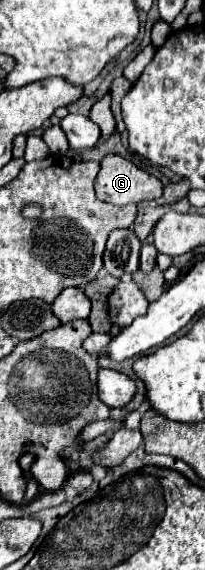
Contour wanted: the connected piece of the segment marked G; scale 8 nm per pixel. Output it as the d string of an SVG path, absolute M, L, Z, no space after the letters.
M107 154L101 160L95 192L99 200L123 206L157 200L163 194L163 184L149 172L137 168L131 160L117 154Z

